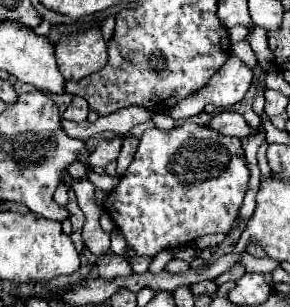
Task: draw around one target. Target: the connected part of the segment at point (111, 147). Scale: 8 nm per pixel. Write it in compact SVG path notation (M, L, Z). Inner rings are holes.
M112 138L112 140L98 142L98 146L88 156L88 166L90 168L106 166L108 162L116 160L118 158L118 152L120 152L120 144L122 144L122 138Z

